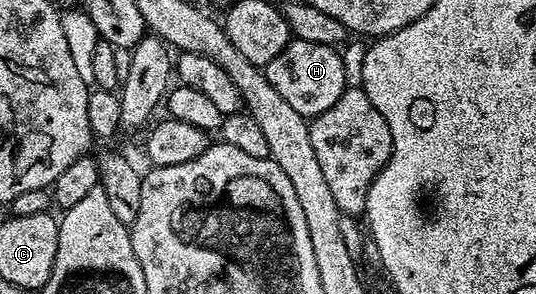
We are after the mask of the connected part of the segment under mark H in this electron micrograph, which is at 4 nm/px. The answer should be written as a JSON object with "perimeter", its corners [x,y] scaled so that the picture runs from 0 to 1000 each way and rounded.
{"perimeter":[[[545,129],[532,156],[532,170],[524,170],[524,184],[517,184],[517,197],[509,197],[509,211],[498,218],[494,241],[502,265],[502,293],[509,293],[509,306],[517,306],[517,320],[524,320],[524,333],[532,333],[532,347],[539,347],[547,374],[554,374],[554,388],[569,401],[606,388],[606,374],[614,374],[614,361],[621,361],[621,347],[629,347],[629,333],[636,333],[636,320],[651,296],[647,231],[632,194],[632,173],[631,160],[616,163]]]}

